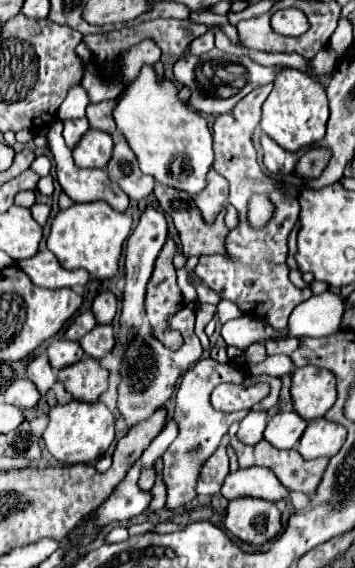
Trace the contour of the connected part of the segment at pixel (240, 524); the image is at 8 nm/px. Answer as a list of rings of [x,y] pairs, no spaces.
[[[238,497],[238,501],[230,501],[228,507],[226,507],[224,525],[234,537],[244,539],[246,543],[252,543],[252,545],[264,545],[268,539],[276,537],[276,533],[282,527],[280,511],[278,511],[276,503],[260,501],[256,497]]]

